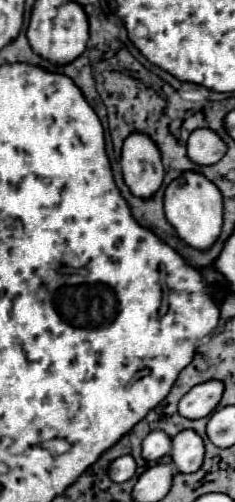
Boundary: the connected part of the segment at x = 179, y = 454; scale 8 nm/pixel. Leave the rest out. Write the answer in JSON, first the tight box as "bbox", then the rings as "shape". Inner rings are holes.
{"bbox":[171,430,205,474],"shape":[[[183,430],[181,434],[171,438],[171,464],[181,474],[197,472],[203,464],[205,448],[203,440],[195,430]]]}

